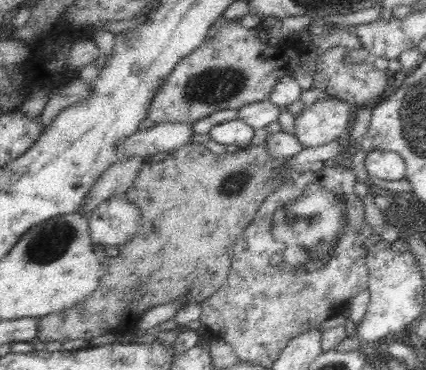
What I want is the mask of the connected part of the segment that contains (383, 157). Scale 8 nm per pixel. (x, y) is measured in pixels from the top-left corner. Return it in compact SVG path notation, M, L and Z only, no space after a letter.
M370 151L364 163L368 174L380 180L396 181L405 178L404 160L396 152Z

